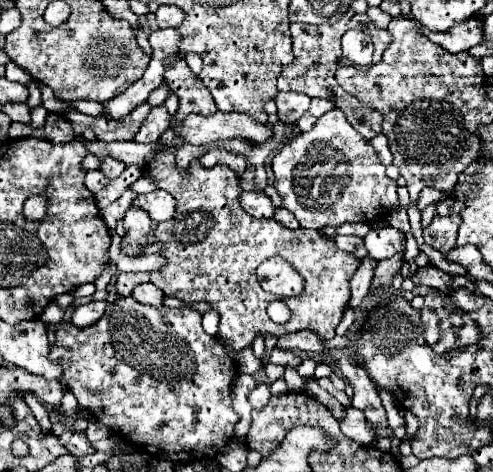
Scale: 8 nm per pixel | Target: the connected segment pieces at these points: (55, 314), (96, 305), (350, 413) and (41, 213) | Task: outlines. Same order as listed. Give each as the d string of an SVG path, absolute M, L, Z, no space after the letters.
M51 302L45 310L43 310L43 314L39 316L45 324L59 324L61 322L61 318L63 318L63 310L55 304L55 302Z
M89 302L89 304L83 304L75 310L71 322L79 328L87 328L91 324L95 324L107 310L107 302Z
M347 408L347 416L341 422L341 430L347 438L355 440L361 446L369 446L375 438L375 426L371 426L363 412L359 412L357 408Z
M31 194L23 204L23 214L27 216L27 220L35 222L35 220L43 220L47 216L47 208L49 208L47 196Z

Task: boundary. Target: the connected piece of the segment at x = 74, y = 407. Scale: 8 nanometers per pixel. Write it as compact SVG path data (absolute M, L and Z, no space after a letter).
M66 391L65 396L61 402L61 406L68 416L73 418L77 416L79 404L71 391Z

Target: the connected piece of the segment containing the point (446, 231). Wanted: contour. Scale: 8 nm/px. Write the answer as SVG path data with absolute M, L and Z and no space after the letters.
M453 214L453 216L435 216L433 222L423 230L423 238L427 244L431 244L433 248L437 248L439 252L447 252L451 248L455 248L455 238L457 238L457 228L461 224L461 216Z

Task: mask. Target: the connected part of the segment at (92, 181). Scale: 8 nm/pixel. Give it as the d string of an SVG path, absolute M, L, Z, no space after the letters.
M89 170L87 172L87 176L85 176L85 186L93 192L93 194L97 194L99 190L103 190L105 186L109 184L109 178L103 174L103 170Z

